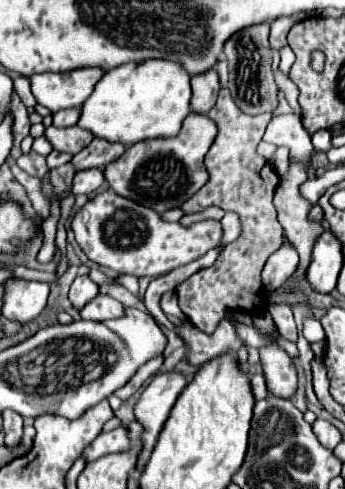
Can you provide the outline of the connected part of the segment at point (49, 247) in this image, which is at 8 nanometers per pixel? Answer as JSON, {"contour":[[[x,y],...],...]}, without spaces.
{"contour":[[[56,195],[56,201],[52,203],[52,215],[44,221],[44,239],[42,239],[42,247],[40,247],[40,253],[38,253],[38,261],[40,263],[50,263],[56,255],[56,223],[58,223],[58,217],[60,217],[60,199],[64,195]]]}

